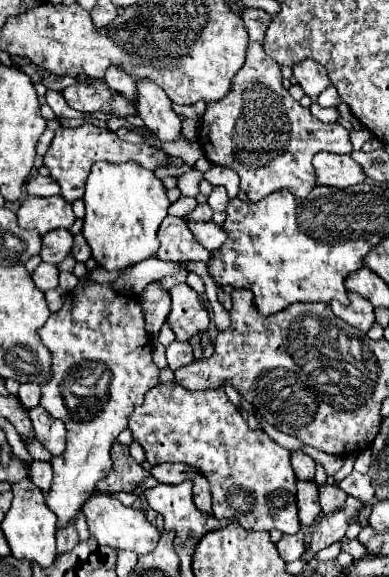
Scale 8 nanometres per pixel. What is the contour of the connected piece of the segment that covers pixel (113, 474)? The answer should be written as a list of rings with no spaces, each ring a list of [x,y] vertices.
[[[114,443],[112,445],[112,469],[108,473],[106,479],[102,479],[96,487],[104,493],[116,493],[116,491],[126,491],[132,493],[136,487],[140,487],[144,483],[144,479],[150,475],[148,471],[142,469],[142,465],[138,465],[128,451],[128,445],[122,443]]]

